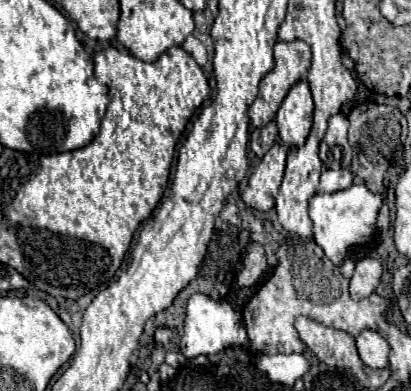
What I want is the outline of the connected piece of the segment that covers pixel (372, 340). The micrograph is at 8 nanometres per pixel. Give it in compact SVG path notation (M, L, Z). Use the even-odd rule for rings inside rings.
M362 330L356 336L356 346L360 360L370 368L386 368L390 358L390 344L384 336L374 330Z

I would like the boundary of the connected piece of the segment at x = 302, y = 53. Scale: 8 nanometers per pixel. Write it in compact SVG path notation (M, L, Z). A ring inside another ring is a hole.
M294 40L294 42L278 42L274 46L274 70L270 70L262 82L260 82L260 90L258 90L258 96L254 100L254 104L250 106L250 122L254 128L262 128L264 124L268 124L270 120L274 120L276 116L276 110L280 106L280 102L284 100L284 96L288 94L288 90L306 76L306 70L308 70L308 64L310 64L310 48L308 44L304 44L302 40Z

